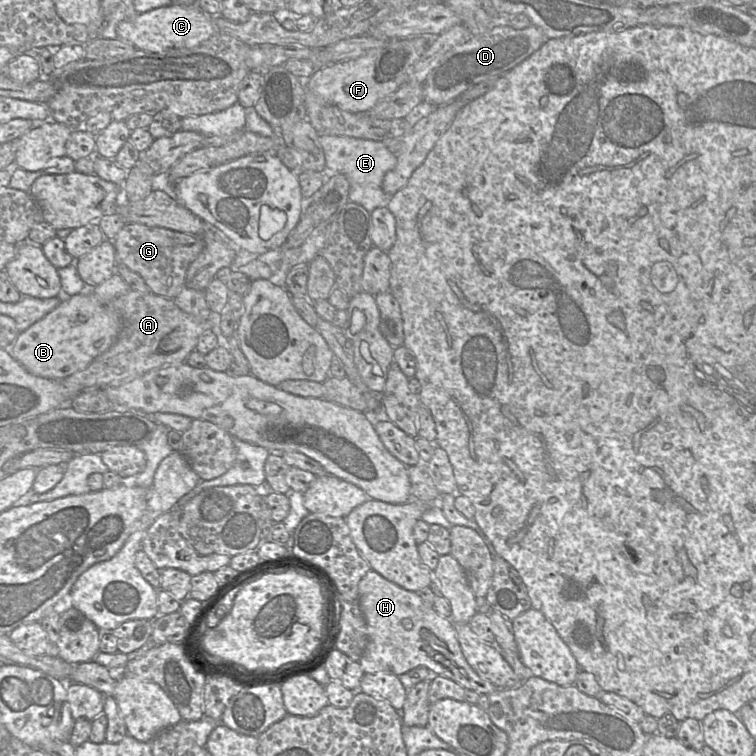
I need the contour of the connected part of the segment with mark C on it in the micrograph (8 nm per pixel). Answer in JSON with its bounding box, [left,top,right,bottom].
[116,2,219,52]

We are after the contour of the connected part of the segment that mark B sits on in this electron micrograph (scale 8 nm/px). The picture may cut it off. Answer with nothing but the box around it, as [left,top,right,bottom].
[10,273,131,380]

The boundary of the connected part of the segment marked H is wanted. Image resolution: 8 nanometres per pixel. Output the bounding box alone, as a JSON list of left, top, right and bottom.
[358,570,502,694]

